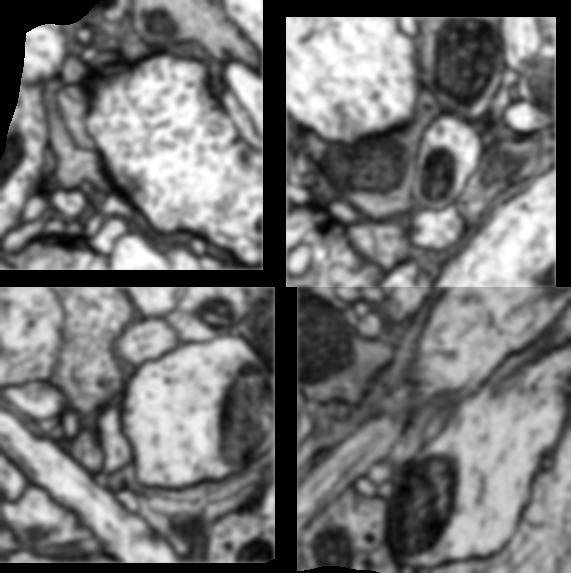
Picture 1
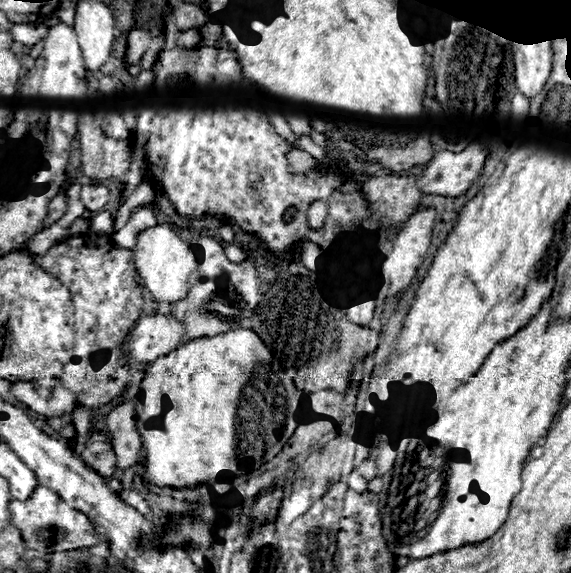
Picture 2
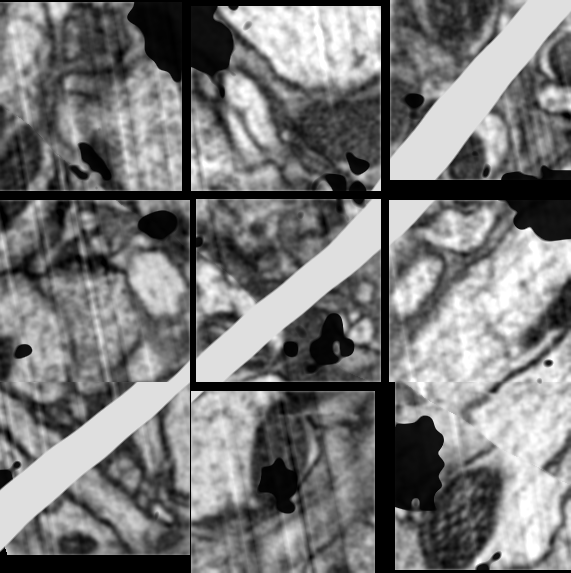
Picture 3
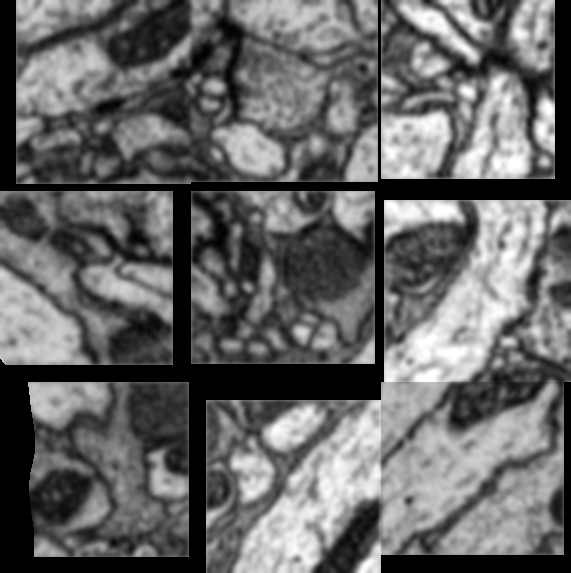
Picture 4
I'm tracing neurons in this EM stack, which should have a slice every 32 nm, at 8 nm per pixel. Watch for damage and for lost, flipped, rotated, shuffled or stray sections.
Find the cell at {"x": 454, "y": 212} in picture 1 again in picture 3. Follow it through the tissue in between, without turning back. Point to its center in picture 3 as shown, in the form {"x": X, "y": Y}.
{"x": 462, "y": 233}

